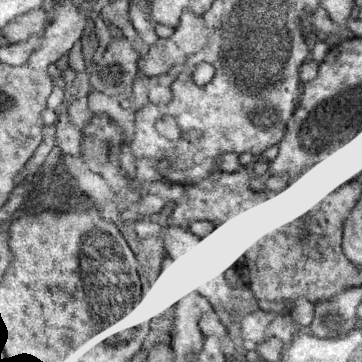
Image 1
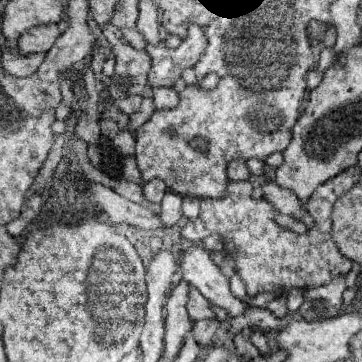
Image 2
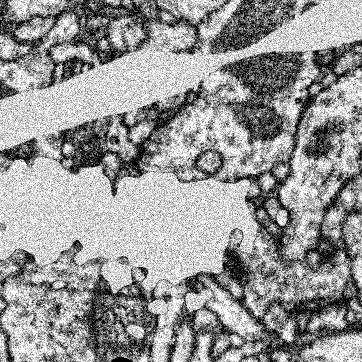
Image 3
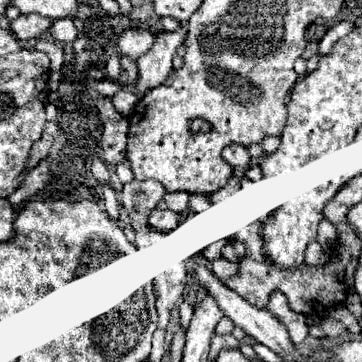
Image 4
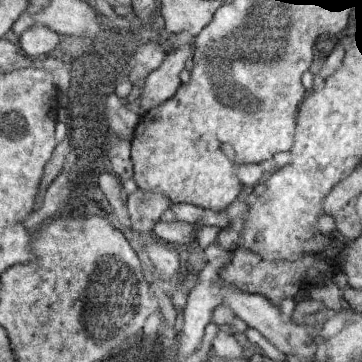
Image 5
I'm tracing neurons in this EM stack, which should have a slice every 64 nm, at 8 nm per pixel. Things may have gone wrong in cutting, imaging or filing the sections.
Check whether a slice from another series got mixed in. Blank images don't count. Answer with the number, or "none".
none

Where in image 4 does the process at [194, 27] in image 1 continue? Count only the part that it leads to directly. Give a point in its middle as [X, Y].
[157, 67]

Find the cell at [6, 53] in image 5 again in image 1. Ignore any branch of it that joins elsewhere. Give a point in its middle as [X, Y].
[16, 55]

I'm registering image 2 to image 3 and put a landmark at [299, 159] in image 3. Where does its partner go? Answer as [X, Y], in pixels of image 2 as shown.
[296, 151]

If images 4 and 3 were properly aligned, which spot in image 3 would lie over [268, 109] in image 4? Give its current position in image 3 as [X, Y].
[280, 134]

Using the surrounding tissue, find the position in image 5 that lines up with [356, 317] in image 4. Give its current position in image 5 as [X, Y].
[343, 293]

